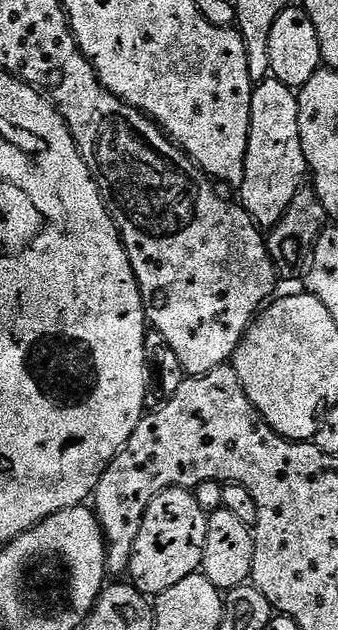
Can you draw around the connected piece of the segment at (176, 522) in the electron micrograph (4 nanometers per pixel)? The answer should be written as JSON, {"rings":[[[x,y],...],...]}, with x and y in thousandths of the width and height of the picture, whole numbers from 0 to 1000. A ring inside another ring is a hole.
{"rings":[[[521,771],[470,781],[470,787],[441,797],[423,832],[411,832],[411,851],[399,851],[399,870],[388,876],[379,910],[393,932],[432,946],[462,946],[530,927],[530,921],[553,921],[553,914],[586,910],[601,889],[601,870],[612,863],[615,830],[615,821],[601,806],[589,806],[589,794],[577,794],[568,776]]]}

